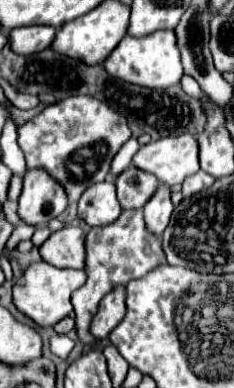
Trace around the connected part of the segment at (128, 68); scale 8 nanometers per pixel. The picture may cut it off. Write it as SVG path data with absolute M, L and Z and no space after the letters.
M172 29L158 31L158 33L152 33L150 37L140 37L140 39L126 35L118 43L118 49L114 49L114 53L110 53L110 57L104 61L104 67L112 77L118 77L126 83L142 85L148 89L166 89L166 87L178 85L184 75L184 69L180 63L180 51L176 45L176 35Z

